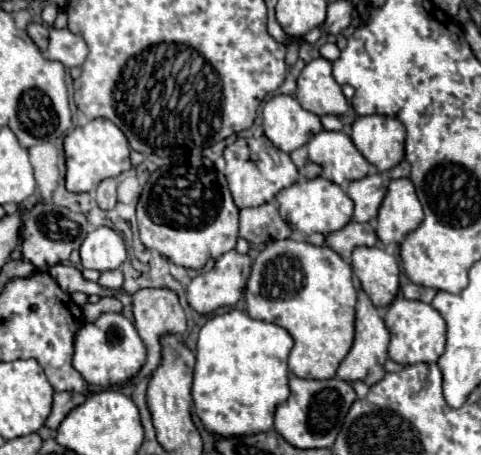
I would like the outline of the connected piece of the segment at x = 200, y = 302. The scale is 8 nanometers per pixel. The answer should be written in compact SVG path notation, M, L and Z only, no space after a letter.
M236 250L226 252L210 272L192 278L186 288L188 304L200 314L210 314L220 306L234 306L242 298L246 286L244 272L250 266L250 256L238 254Z

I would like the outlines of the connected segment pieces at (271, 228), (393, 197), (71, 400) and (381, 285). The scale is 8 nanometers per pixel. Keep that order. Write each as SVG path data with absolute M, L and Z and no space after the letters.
M276 202L262 204L258 208L240 210L240 238L250 244L264 244L268 240L290 238L290 226L280 218Z
M408 178L390 180L388 194L384 196L376 218L376 236L380 244L400 244L422 220L424 212L412 182Z
M58 392L58 394L54 394L54 404L52 404L50 416L46 418L46 426L50 430L56 430L60 426L60 422L66 418L66 414L82 402L84 402L84 394L78 394L78 392Z
M360 246L360 248L356 248L354 254L352 254L352 270L362 284L362 290L370 296L374 306L388 306L394 300L394 296L400 288L400 282L398 282L400 268L398 268L396 258L388 252L384 252L384 248L380 248L380 246L372 246L372 248Z

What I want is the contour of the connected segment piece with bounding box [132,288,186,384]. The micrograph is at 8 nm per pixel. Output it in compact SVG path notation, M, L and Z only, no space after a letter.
M142 288L136 294L132 294L132 302L134 302L134 324L136 330L142 338L142 342L146 344L148 350L148 362L144 364L144 368L140 370L140 374L132 380L132 384L140 382L142 378L150 376L156 366L160 364L160 336L164 334L184 334L186 332L186 314L178 302L178 294L174 290L168 288Z

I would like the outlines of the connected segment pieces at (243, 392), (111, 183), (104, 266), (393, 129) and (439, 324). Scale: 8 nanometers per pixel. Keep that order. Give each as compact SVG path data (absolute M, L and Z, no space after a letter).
M233 308L226 314L210 318L198 334L196 348L196 366L194 366L194 384L192 398L198 418L204 428L222 438L234 438L244 434L262 434L272 430L274 408L284 402L290 394L288 390L288 354L294 346L292 336L278 324L262 322L250 318L246 312Z
M108 178L104 182L100 182L100 186L96 188L96 202L102 210L110 210L116 206L116 186L118 182L114 178Z
M108 226L92 230L80 246L80 258L84 268L94 268L98 272L114 270L126 260L126 248L120 234Z
M358 116L352 124L352 142L362 156L380 172L404 160L406 130L400 120L390 116Z
M398 298L388 306L384 324L390 332L390 344L388 344L390 360L408 366L418 362L436 362L442 356L446 346L446 322L430 304Z

